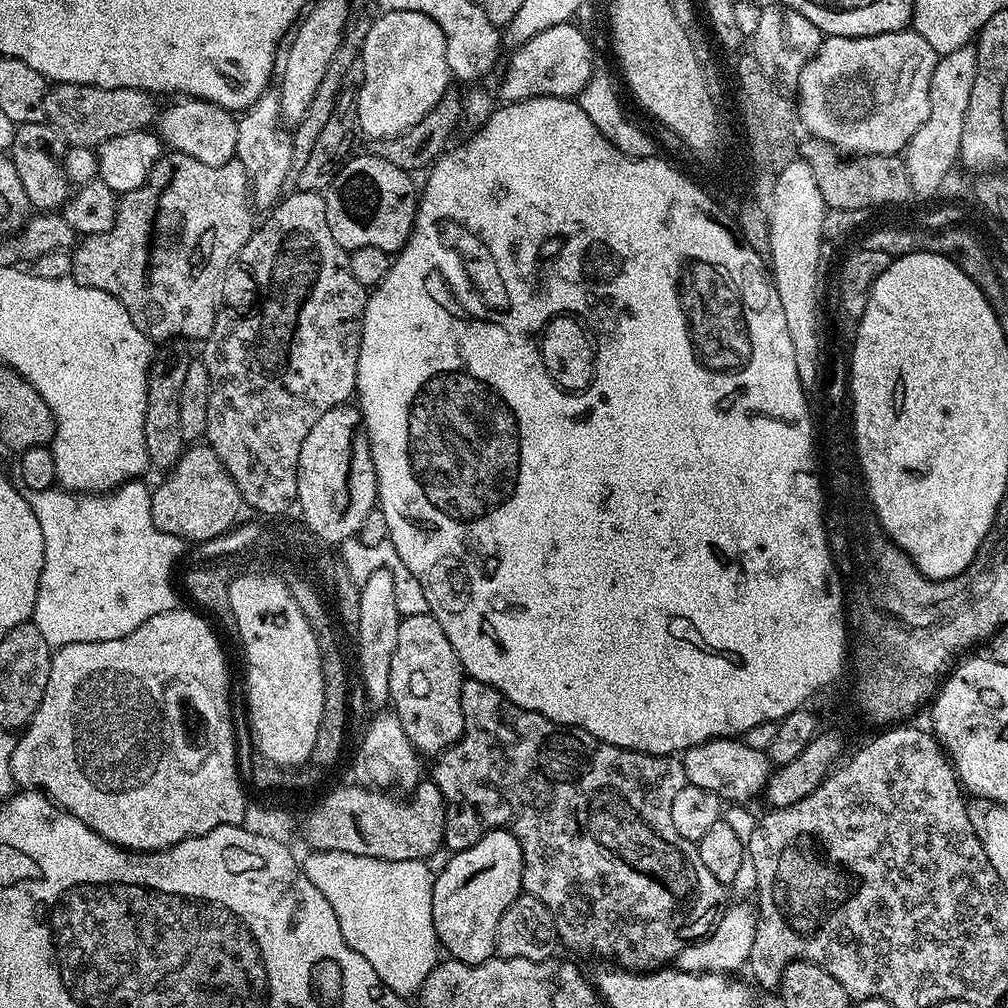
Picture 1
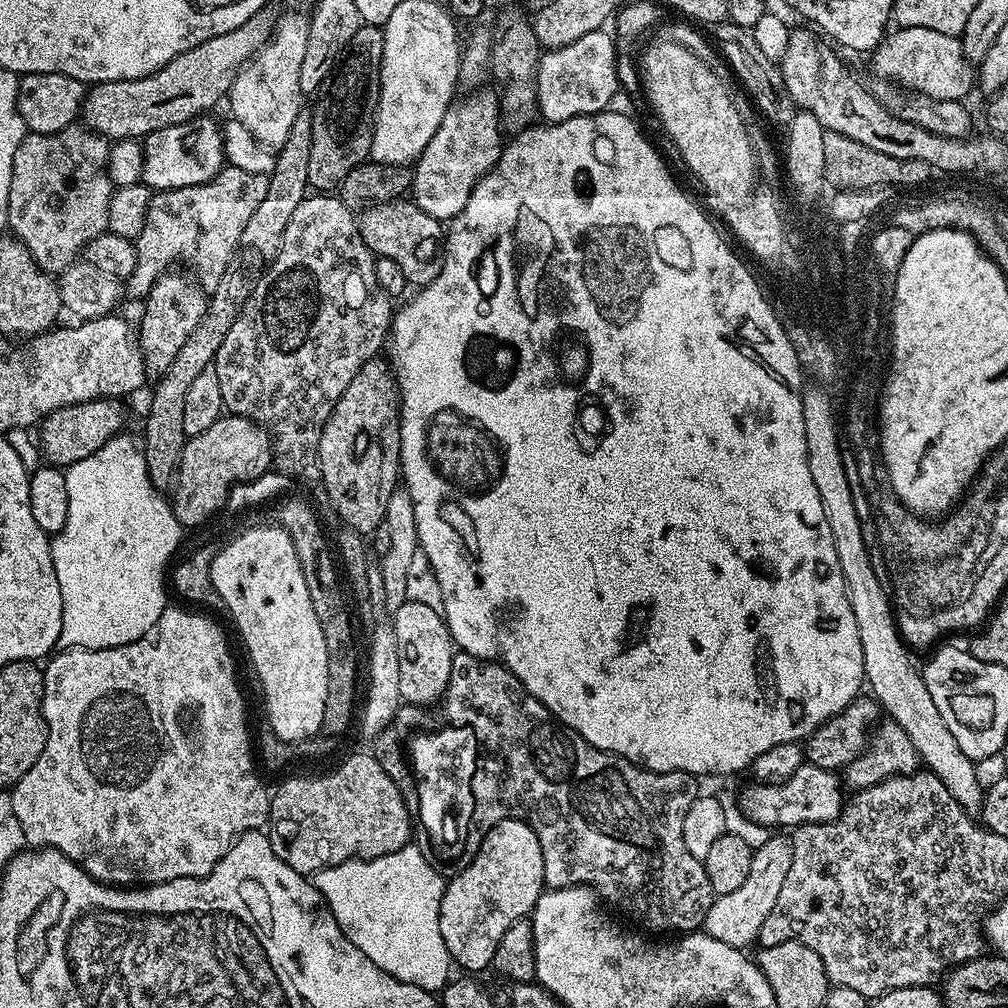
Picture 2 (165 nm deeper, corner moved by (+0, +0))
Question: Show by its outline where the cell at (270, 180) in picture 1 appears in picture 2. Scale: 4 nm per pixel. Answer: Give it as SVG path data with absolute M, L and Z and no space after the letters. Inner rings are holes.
M288 12L279 17L272 36L259 48L243 70L234 78L226 104L232 107L231 119L242 122L246 130L269 150L277 150L286 142L294 120L302 110L300 75L302 58L306 58L309 17L300 12Z

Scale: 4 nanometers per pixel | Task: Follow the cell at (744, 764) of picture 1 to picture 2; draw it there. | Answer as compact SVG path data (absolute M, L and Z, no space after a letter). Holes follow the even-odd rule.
M807 762L781 784L751 783L738 792L739 799L752 820L769 830L795 830L802 824L836 820L846 803L841 777L831 768L819 768Z

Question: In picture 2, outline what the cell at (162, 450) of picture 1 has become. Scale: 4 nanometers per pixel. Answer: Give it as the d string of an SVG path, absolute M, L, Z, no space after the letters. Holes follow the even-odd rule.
M169 270L159 276L154 286L148 291L143 301L144 313L140 316L140 328L138 324L138 339L140 341L140 353L144 359L144 370L149 377L159 378L166 374L170 362L182 350L186 338L194 334L194 326L202 322L202 318L208 309L208 296L203 288L196 283L191 275Z

